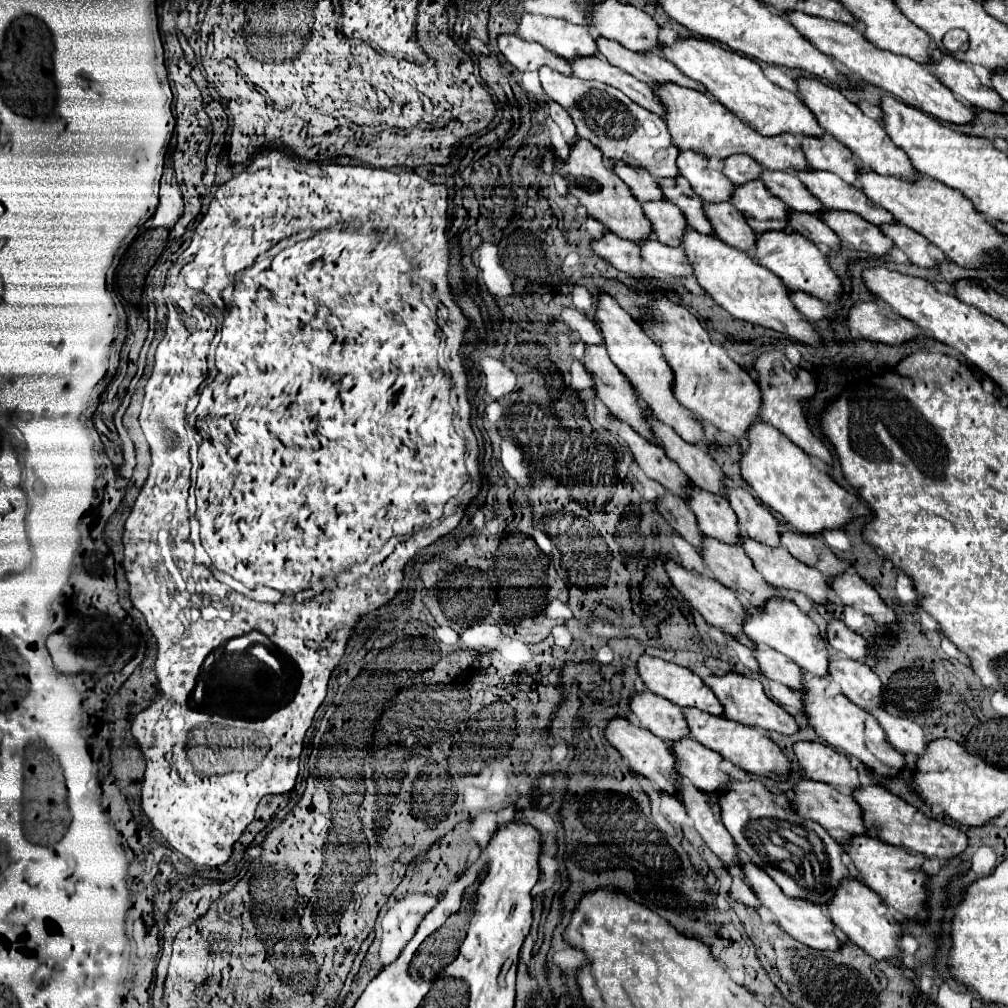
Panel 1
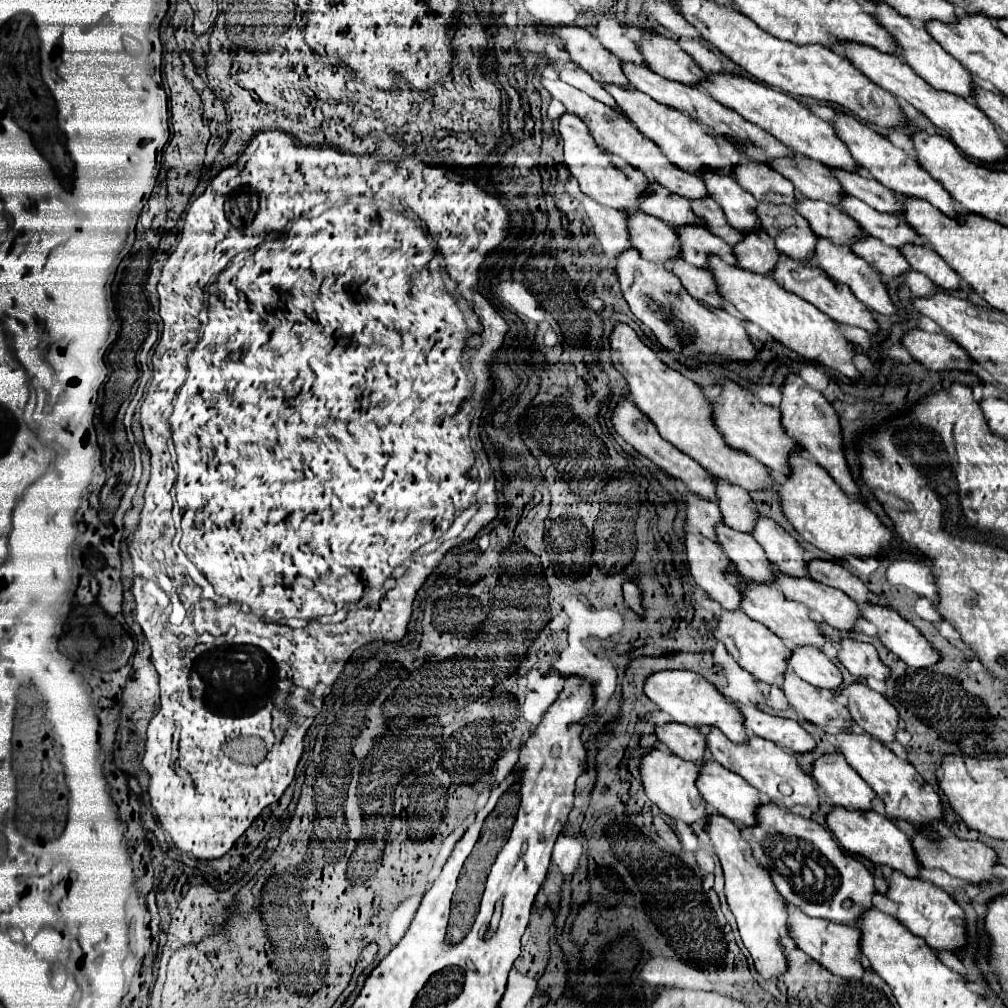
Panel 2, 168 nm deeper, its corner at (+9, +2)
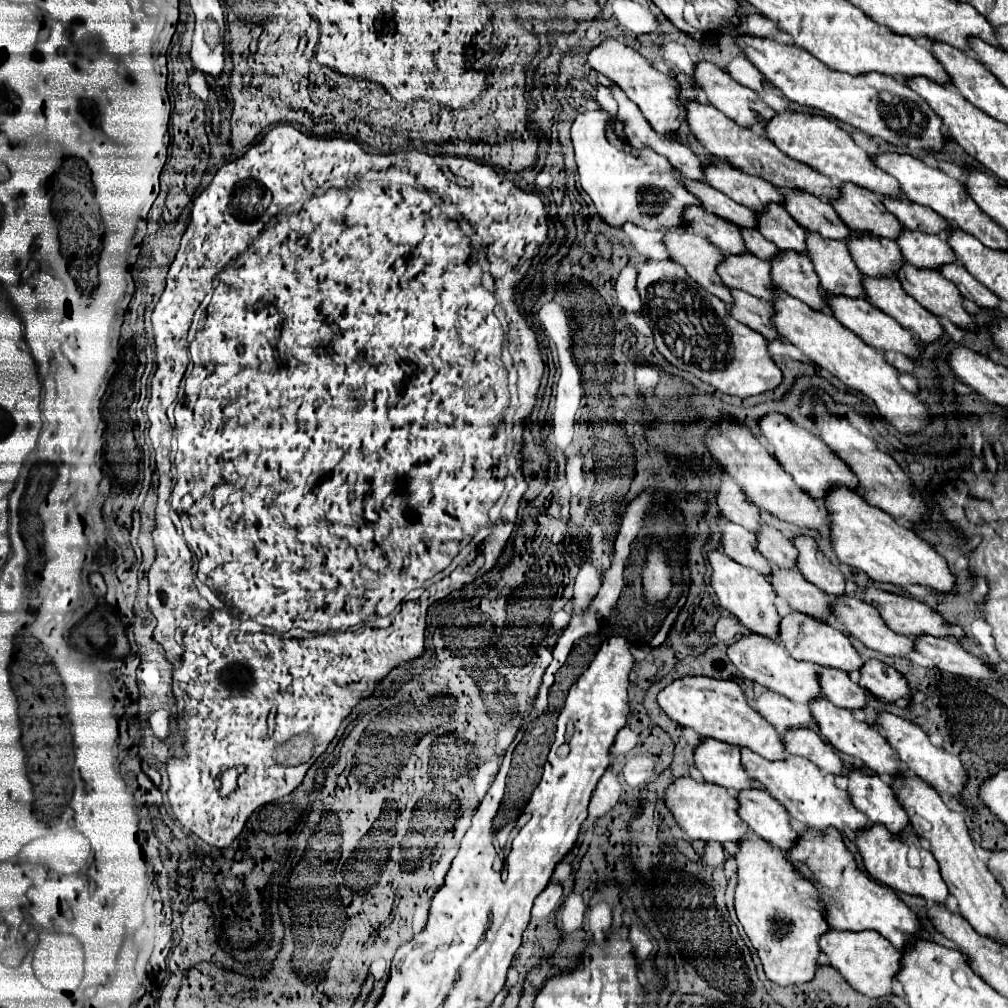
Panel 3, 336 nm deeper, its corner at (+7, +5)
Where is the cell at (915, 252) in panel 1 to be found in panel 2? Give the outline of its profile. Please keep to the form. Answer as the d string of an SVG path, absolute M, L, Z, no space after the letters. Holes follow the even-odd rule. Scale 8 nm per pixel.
M907 245L907 247L901 247L901 253L905 255L905 259L915 271L925 273L939 287L949 289L949 291L963 287L961 277L933 249L919 247L919 245Z

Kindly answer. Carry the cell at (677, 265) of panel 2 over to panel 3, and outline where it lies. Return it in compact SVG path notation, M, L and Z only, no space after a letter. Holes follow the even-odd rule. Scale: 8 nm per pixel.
M729 288L729 292L731 292L733 302L727 304L727 308L735 320L761 332L767 340L779 338L779 334L775 332L775 328L771 324L771 316L769 316L771 306L767 302L763 302L763 300L743 292L743 290L737 290L737 288Z

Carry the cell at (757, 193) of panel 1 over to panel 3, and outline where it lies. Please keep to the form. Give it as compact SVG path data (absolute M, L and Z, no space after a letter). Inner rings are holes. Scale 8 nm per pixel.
M805 228L805 248L815 274L825 290L845 296L861 296L861 272L851 260L847 246L839 240L823 238Z

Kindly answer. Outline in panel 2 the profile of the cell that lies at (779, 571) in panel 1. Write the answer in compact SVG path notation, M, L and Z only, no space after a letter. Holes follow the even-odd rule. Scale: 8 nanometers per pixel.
M777 573L773 587L783 591L787 599L815 609L821 613L825 623L839 631L853 631L857 627L857 619L861 619L861 611L851 597L833 587L817 583L811 577L797 579L785 573Z

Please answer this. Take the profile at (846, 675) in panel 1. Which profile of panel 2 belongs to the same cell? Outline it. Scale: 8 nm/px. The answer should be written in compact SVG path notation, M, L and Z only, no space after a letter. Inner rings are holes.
M863 683L845 687L841 695L849 699L849 711L855 719L857 731L875 737L883 745L895 741L895 733L899 731L899 713L885 697Z

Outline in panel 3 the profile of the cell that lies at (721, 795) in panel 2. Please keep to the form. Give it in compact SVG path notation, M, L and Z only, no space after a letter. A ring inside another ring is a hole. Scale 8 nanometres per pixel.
M749 788L737 792L737 812L747 826L761 836L763 840L779 846L781 850L789 850L793 842L799 838L801 828L793 824L787 810L769 796L769 792L759 788Z

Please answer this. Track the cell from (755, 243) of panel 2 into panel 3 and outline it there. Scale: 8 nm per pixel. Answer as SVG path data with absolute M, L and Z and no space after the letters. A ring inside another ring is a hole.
M779 250L771 260L771 280L777 288L785 290L787 294L803 300L811 308L825 310L823 294L819 292L819 280L815 278L815 270L807 256L795 250Z

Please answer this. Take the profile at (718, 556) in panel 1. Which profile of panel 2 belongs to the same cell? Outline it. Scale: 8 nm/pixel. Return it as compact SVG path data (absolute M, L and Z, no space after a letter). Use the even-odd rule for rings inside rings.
M747 581L747 589L743 593L743 601L741 601L741 609L751 617L757 619L759 623L763 623L765 627L769 627L769 631L773 631L777 637L789 641L791 645L811 645L817 649L823 649L827 645L819 623L811 619L809 609L797 601L789 601L785 595L781 595L781 591L777 591L771 585L759 585L759 583L749 583Z

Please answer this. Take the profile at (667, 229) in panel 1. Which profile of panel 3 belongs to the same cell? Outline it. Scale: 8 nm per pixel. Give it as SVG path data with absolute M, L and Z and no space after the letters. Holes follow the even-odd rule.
M749 250L741 254L725 254L715 266L721 282L729 288L751 292L761 300L771 300L771 278L767 276L767 260L759 260Z

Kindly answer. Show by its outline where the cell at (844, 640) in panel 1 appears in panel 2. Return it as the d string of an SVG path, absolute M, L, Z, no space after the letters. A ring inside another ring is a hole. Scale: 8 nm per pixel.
M843 639L841 641L841 651L839 651L839 661L845 665L845 669L861 679L875 677L875 679L889 679L891 671L881 663L875 647L871 643L861 643L853 639Z

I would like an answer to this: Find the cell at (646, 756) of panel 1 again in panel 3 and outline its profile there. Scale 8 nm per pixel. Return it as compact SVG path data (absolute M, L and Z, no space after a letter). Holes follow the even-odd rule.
M681 776L669 788L665 790L665 808L673 814L679 828L691 838L691 840L703 840L703 842L739 842L745 834L749 834L747 824L737 816L737 800L735 792L729 792L727 788L713 784L713 782L701 782L691 776Z

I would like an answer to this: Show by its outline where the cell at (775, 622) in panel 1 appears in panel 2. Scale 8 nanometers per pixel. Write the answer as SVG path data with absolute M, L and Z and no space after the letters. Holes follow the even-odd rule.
M799 647L789 657L789 667L809 685L829 691L839 691L843 675L837 665L815 647Z

